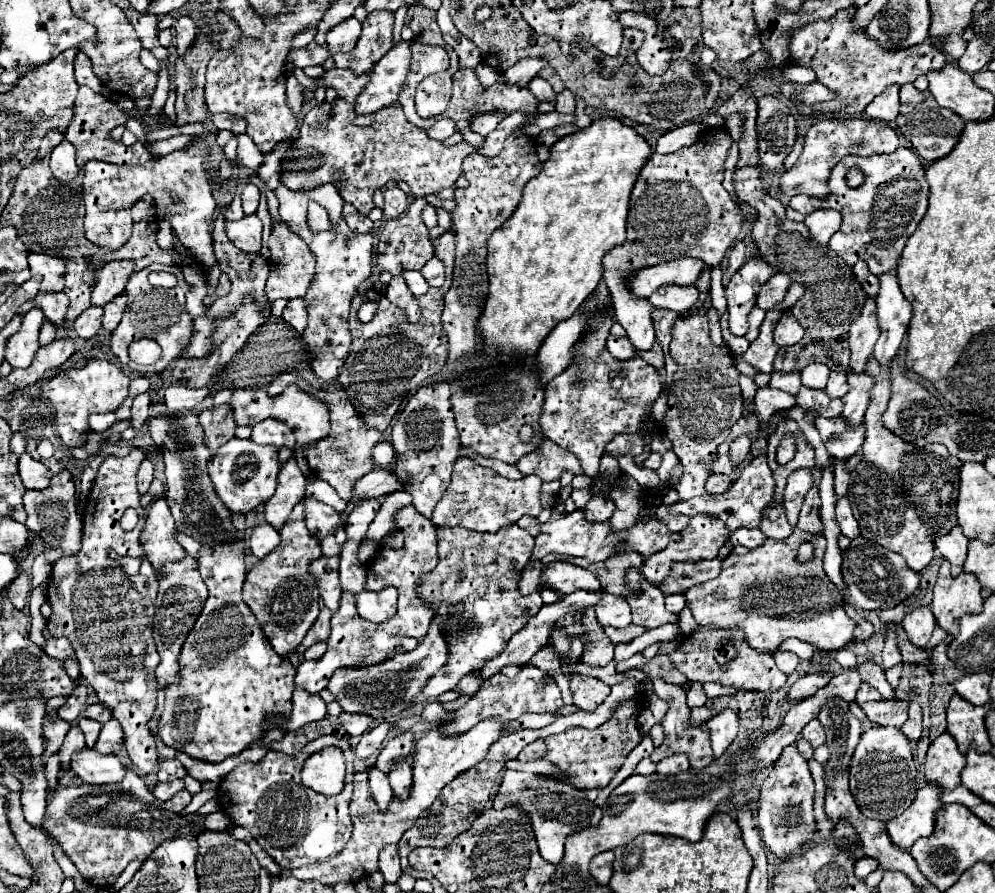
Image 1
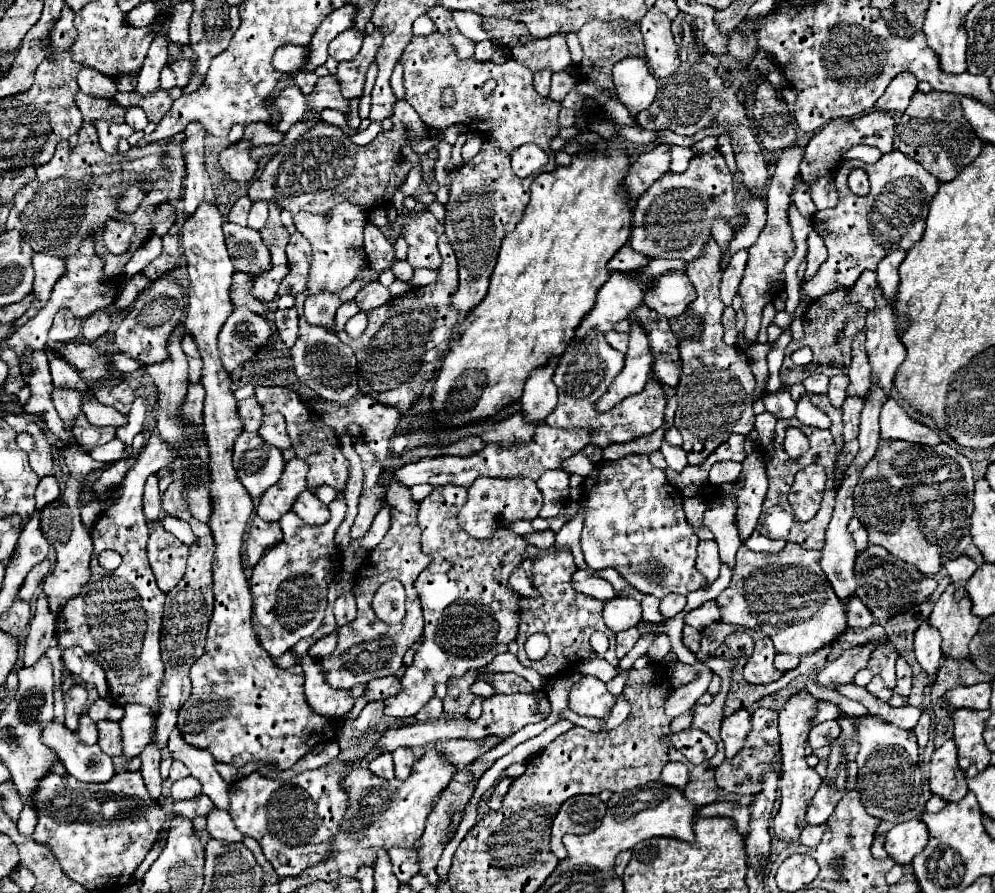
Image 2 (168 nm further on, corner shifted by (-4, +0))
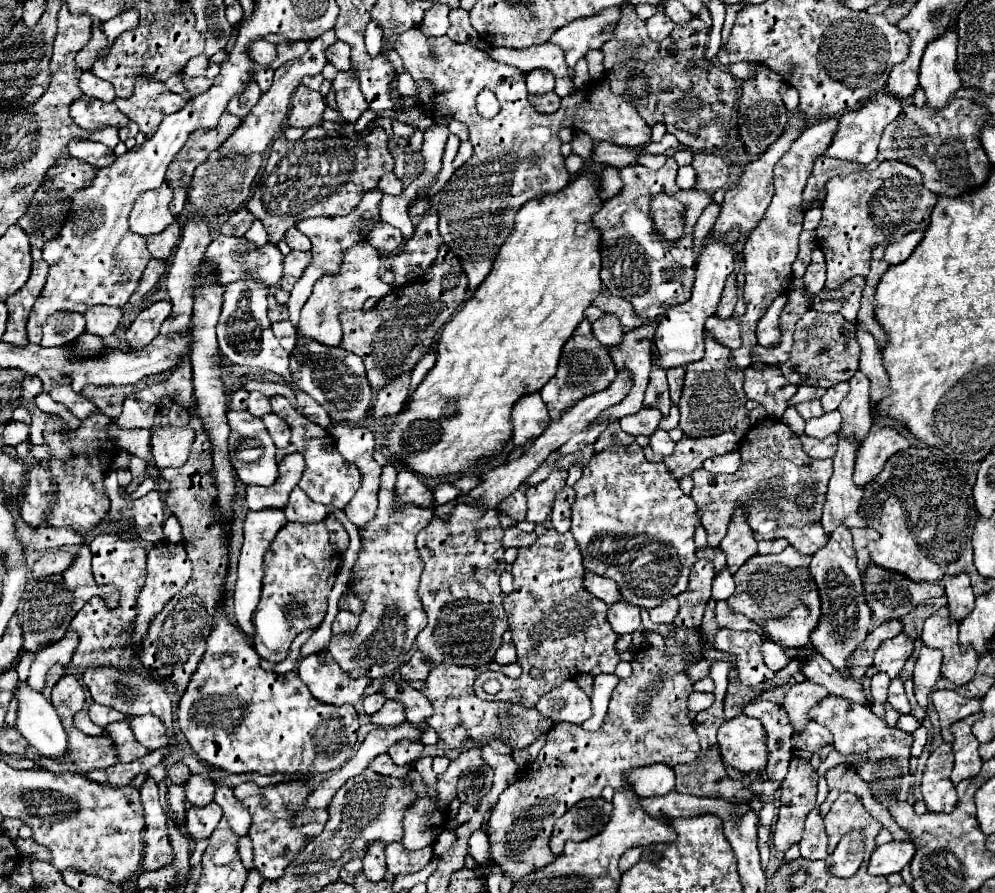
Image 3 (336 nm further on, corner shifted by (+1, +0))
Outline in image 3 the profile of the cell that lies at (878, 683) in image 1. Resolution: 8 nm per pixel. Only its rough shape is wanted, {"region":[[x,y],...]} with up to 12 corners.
{"region":[[904,633],[878,647],[874,667],[894,679],[914,651]]}

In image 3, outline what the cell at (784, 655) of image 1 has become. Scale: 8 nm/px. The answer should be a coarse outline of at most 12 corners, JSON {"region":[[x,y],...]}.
{"region":[[762,643],[760,653],[768,669],[780,671],[790,659],[778,643]]}

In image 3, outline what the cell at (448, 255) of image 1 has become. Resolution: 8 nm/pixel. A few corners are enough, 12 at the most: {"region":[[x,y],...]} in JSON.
{"region":[[448,245],[446,275],[344,311],[340,347],[374,389],[414,369],[468,299]]}

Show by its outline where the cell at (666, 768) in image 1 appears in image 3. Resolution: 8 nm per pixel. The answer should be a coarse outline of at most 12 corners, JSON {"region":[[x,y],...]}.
{"region":[[648,765],[624,777],[638,797],[674,789],[674,769]]}

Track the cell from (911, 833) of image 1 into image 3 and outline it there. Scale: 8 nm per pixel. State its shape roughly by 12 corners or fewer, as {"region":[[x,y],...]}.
{"region":[[912,843],[874,849],[868,873],[900,873],[914,857]]}

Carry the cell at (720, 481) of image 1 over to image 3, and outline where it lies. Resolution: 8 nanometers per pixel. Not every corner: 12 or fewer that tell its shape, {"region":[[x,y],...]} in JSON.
{"region":[[740,453],[704,461],[704,469],[710,473],[736,473],[740,467]]}

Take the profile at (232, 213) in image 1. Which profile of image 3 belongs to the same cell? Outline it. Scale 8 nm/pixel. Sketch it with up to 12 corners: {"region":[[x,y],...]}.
{"region":[[248,209],[236,211],[220,229],[224,235],[242,237],[252,225]]}

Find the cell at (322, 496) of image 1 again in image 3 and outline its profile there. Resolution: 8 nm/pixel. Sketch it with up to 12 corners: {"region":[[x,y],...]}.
{"region":[[286,523],[264,555],[254,649],[286,659],[326,615],[340,557],[324,523]]}

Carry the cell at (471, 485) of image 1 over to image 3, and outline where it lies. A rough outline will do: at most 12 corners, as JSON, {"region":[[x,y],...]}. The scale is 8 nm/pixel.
{"region":[[526,485],[508,495],[498,511],[508,511],[514,521],[526,517]]}

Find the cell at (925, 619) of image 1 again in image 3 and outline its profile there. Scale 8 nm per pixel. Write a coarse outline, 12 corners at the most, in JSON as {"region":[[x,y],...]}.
{"region":[[922,645],[914,693],[922,709],[940,679],[942,653]]}

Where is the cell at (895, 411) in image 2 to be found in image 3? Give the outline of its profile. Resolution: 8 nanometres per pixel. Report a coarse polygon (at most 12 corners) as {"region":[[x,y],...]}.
{"region":[[874,425],[856,455],[856,485],[864,487],[908,441]]}

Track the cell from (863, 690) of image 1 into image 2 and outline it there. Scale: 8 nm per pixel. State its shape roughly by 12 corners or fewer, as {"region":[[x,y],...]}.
{"region":[[873,677],[867,691],[889,701],[893,691],[883,685],[881,677]]}

